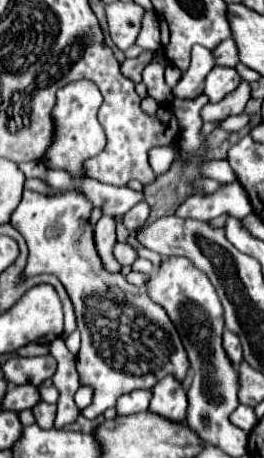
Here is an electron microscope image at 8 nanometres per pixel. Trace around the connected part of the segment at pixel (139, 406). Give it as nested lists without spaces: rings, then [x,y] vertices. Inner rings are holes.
[[[139,389],[133,393],[127,393],[123,397],[119,397],[117,401],[117,413],[119,415],[131,415],[131,413],[141,413],[149,409],[149,401],[151,401],[151,391],[149,389]]]

